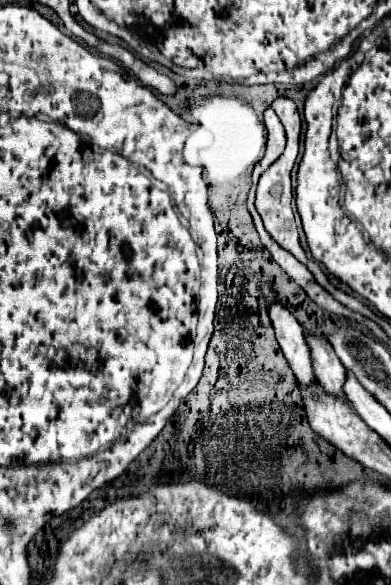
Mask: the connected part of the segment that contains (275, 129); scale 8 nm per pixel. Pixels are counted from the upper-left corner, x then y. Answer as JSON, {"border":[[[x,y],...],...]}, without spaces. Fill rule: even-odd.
{"border":[[[271,107],[265,111],[265,125],[267,125],[267,131],[269,131],[269,135],[267,135],[267,151],[265,151],[265,157],[253,169],[253,187],[257,185],[261,173],[273,161],[277,161],[279,155],[283,153],[283,149],[285,149],[285,129],[283,129],[279,117],[275,115],[275,111]]]}

